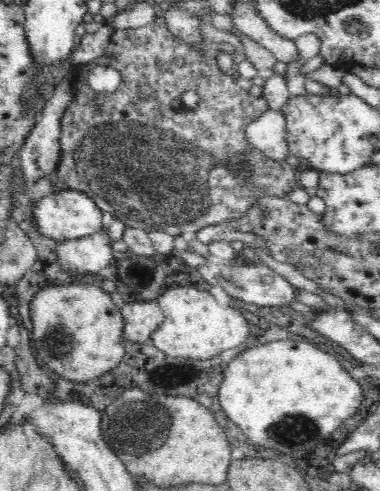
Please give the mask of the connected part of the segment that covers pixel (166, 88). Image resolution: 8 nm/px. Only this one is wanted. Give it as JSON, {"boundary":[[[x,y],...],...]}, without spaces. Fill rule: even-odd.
{"boundary":[[[155,17],[155,21],[139,29],[115,30],[113,37],[111,37],[111,43],[105,49],[103,57],[97,57],[91,63],[85,63],[81,67],[75,66],[73,69],[75,75],[75,85],[71,87],[71,90],[73,90],[73,99],[71,99],[71,105],[65,109],[63,119],[61,119],[61,136],[59,137],[60,161],[57,169],[59,179],[65,179],[67,187],[71,187],[75,191],[83,191],[89,199],[93,200],[99,210],[102,212],[109,211],[109,213],[125,223],[127,227],[141,229],[147,233],[153,231],[169,232],[173,236],[181,236],[185,232],[197,233],[199,229],[203,229],[207,225],[219,226],[224,221],[230,219],[239,218],[246,220],[248,209],[255,202],[259,201],[261,197],[265,197],[265,195],[275,195],[281,199],[287,198],[287,195],[291,191],[299,187],[299,171],[287,164],[285,160],[276,161],[275,159],[270,159],[260,149],[253,147],[249,143],[249,140],[246,138],[246,127],[251,122],[254,122],[264,111],[267,111],[269,105],[262,97],[249,96],[248,91],[243,90],[237,84],[235,78],[227,72],[223,72],[217,66],[215,57],[221,48],[220,46],[214,46],[214,48],[202,54],[201,52],[197,52],[197,50],[191,49],[187,42],[177,39],[168,30],[167,24],[164,22],[164,17]],[[96,65],[113,67],[121,73],[121,85],[113,93],[97,93],[91,89],[91,86],[88,84],[88,73]],[[141,85],[148,85],[148,89],[155,92],[151,92],[148,96],[147,94],[141,96],[141,92],[139,92]],[[187,91],[195,91],[199,95],[200,101],[197,103],[197,107],[193,109],[188,108],[181,102],[183,93],[187,93]]]}

